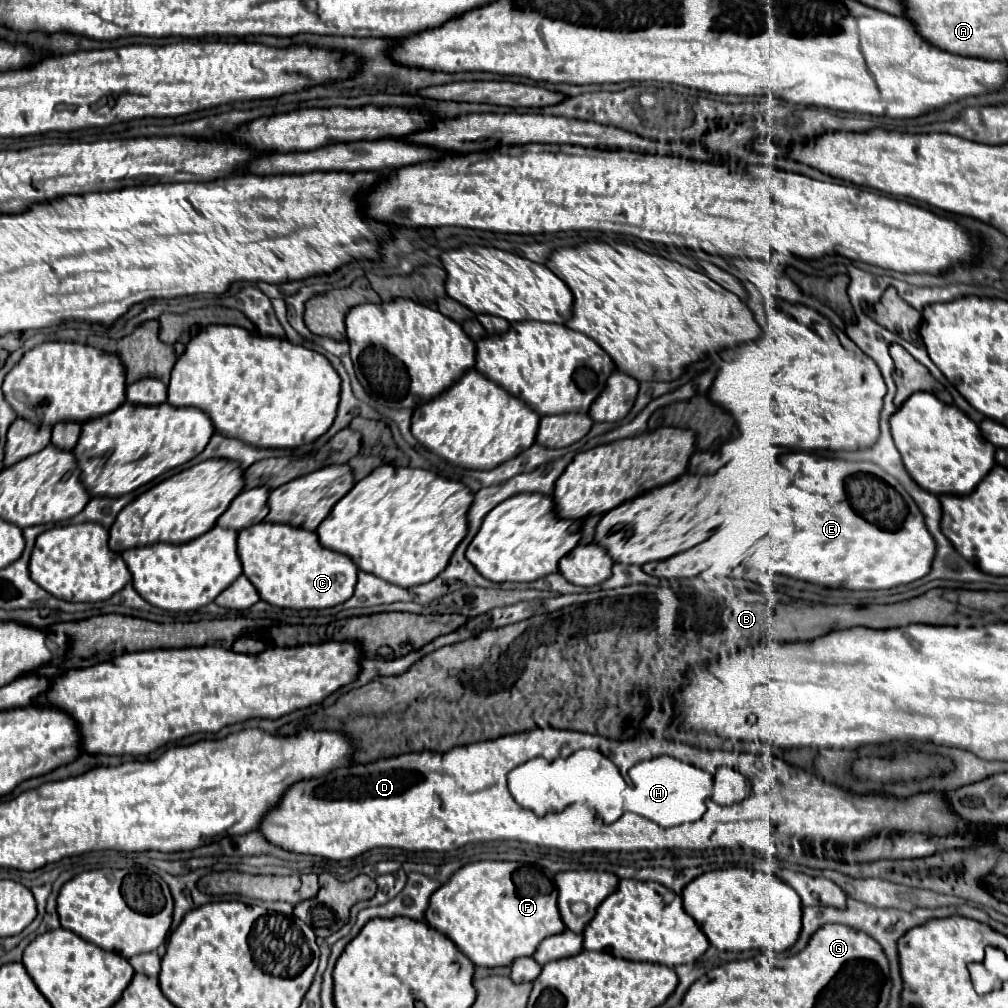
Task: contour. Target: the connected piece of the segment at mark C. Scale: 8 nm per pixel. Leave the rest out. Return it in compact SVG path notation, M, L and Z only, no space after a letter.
M260 522L250 528L244 528L238 532L238 556L244 568L244 576L256 586L260 598L272 606L278 608L330 608L336 604L346 602L352 596L352 590L356 586L356 574L358 568L352 560L348 560L344 554L328 550L320 546L318 536L308 530L300 530L288 524L270 524L270 522Z

